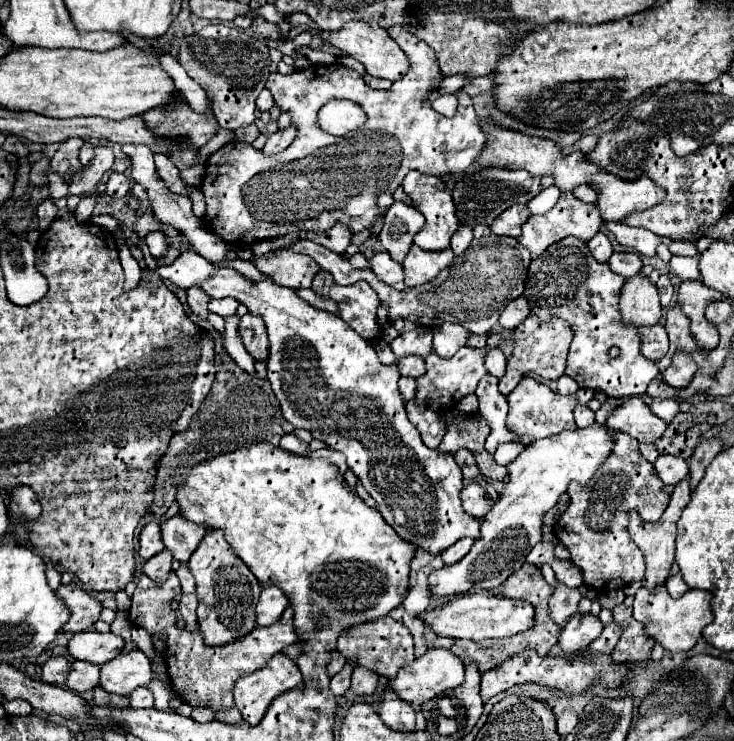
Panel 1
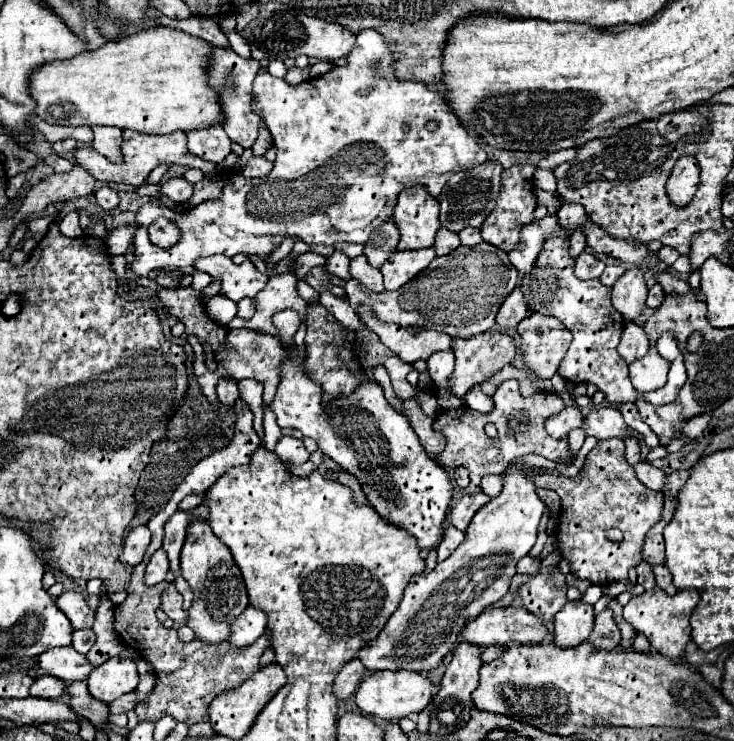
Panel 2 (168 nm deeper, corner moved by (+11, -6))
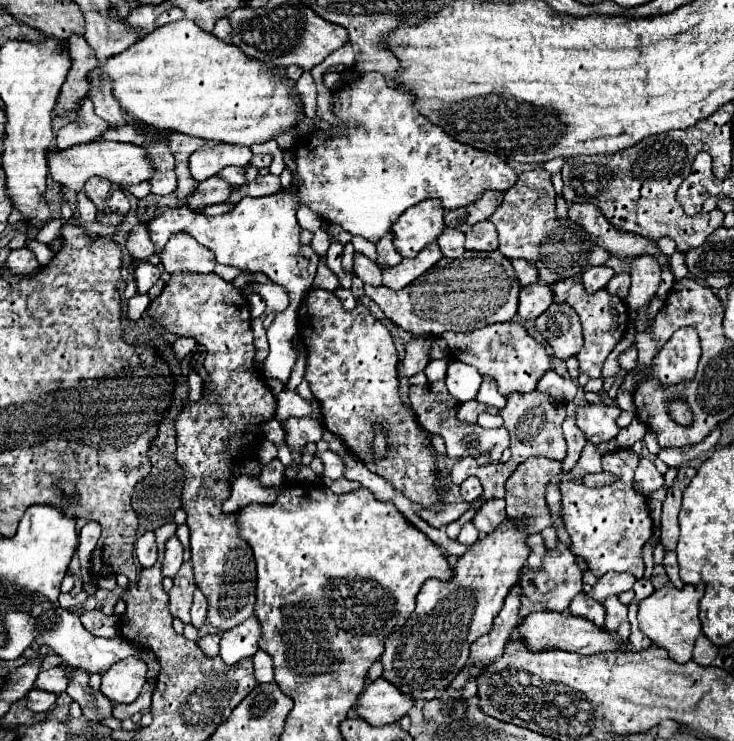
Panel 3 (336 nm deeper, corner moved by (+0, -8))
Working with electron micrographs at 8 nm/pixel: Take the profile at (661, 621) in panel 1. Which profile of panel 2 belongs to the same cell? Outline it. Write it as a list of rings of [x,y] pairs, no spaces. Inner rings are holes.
[[[660,586],[646,590],[640,596],[632,596],[624,606],[624,618],[634,626],[636,632],[644,634],[652,648],[668,658],[680,658],[684,654],[684,646],[690,640],[690,616],[694,606],[700,602],[700,594],[694,588],[678,590],[676,596],[668,596]]]

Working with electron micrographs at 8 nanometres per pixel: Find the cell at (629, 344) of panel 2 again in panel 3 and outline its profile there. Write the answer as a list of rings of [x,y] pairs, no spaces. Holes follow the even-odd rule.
[[[635,346],[627,348],[627,350],[619,356],[619,364],[621,364],[621,368],[625,368],[625,370],[637,368],[637,348],[635,348]]]

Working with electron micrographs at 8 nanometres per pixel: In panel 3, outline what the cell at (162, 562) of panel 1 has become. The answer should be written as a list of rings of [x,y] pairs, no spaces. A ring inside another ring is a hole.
[[[173,536],[165,546],[165,560],[163,560],[163,576],[173,578],[183,564],[183,546],[177,536]]]

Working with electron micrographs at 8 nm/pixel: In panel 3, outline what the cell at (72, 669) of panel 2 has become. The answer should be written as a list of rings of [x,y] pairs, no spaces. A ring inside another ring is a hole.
[[[55,666],[55,668],[51,668],[51,670],[41,672],[41,674],[37,676],[37,680],[35,680],[35,686],[41,688],[41,690],[47,690],[47,692],[61,694],[61,692],[65,692],[67,682],[69,682],[67,666]]]

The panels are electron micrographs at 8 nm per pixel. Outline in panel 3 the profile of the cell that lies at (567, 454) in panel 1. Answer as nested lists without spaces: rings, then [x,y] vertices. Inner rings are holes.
[[[507,518],[493,532],[473,542],[457,560],[453,578],[447,582],[427,580],[419,594],[411,618],[385,642],[381,656],[383,678],[399,686],[415,700],[431,700],[439,688],[447,688],[469,658],[469,646],[491,630],[493,618],[503,608],[509,590],[521,580],[531,554],[527,538],[529,520]]]

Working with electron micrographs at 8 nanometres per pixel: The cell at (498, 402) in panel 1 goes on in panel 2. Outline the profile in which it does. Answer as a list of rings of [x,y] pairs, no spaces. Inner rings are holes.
[[[480,386],[470,388],[470,390],[466,392],[466,396],[464,396],[464,404],[466,404],[468,408],[472,408],[472,410],[478,410],[478,412],[490,412],[490,410],[494,408],[492,398],[486,396],[486,394],[482,392]]]

